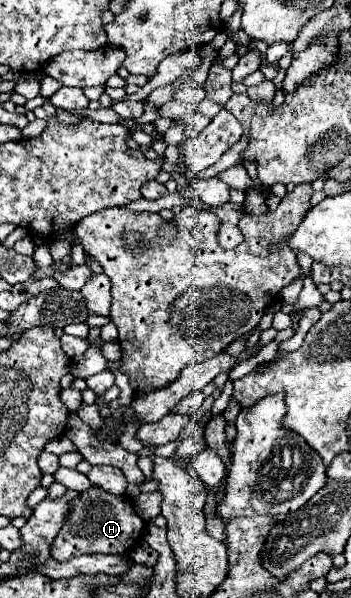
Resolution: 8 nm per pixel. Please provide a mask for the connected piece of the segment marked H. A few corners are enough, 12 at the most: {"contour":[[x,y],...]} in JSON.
{"contour":[[89,487],[51,557],[127,553],[145,521],[129,497]]}

